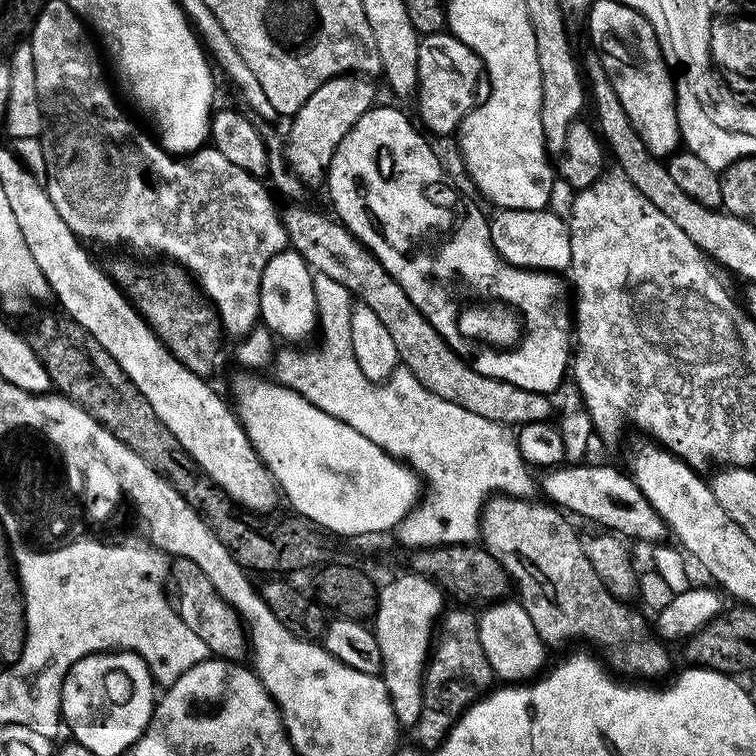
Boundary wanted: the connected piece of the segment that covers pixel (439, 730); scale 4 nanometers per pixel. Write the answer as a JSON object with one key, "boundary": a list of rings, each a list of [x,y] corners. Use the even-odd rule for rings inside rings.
{"boundary":[[[451,609],[441,619],[442,638],[439,637],[433,658],[425,667],[423,710],[414,726],[417,745],[422,750],[438,749],[464,709],[486,696],[493,687],[496,677],[480,642],[478,621],[475,613]]]}

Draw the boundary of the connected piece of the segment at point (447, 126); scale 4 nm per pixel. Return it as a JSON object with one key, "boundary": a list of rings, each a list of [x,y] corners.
{"boundary":[[[447,30],[421,35],[416,79],[418,91],[414,100],[420,103],[419,123],[429,133],[437,132],[440,136],[448,136],[452,132],[453,135],[462,121],[473,111],[477,103],[476,87],[479,84],[482,84],[482,65],[478,54],[474,54],[470,46],[463,44]]]}

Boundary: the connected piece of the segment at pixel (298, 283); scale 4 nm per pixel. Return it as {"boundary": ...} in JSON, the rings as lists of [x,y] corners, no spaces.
{"boundary":[[[293,250],[275,252],[266,262],[260,279],[260,314],[262,324],[273,336],[284,342],[304,340],[318,328],[316,295],[314,294],[314,272]]]}

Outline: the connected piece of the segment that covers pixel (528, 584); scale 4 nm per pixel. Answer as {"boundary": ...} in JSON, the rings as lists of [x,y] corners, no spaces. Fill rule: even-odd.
{"boundary":[[[509,494],[493,495],[482,509],[480,536],[483,547],[506,570],[519,604],[534,622],[544,645],[554,650],[571,640],[589,640],[604,648],[607,663],[617,673],[666,675],[672,668],[669,645],[654,635],[642,613],[635,612],[631,603],[619,600],[603,585],[583,553],[581,533],[572,529],[573,521],[551,503],[532,502]]]}

